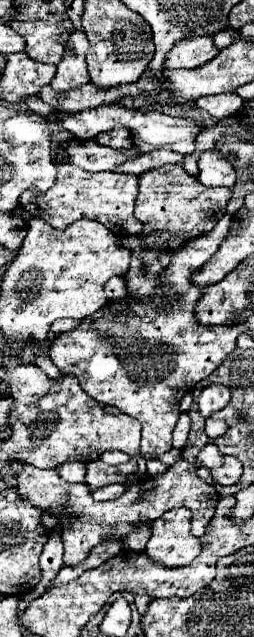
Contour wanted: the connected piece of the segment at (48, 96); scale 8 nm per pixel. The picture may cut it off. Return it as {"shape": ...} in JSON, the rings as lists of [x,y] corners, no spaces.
{"shape":[[[141,76],[137,82],[133,84],[125,84],[125,86],[117,86],[117,88],[97,88],[95,84],[85,84],[83,88],[73,88],[69,92],[55,92],[51,86],[43,88],[39,92],[39,98],[53,106],[57,112],[63,112],[63,114],[75,114],[75,112],[83,112],[85,108],[97,108],[97,106],[103,106],[103,104],[113,104],[115,100],[119,100],[121,96],[135,96],[139,92],[147,92],[147,94],[153,94],[157,90],[157,86],[147,78],[147,76]]]}

